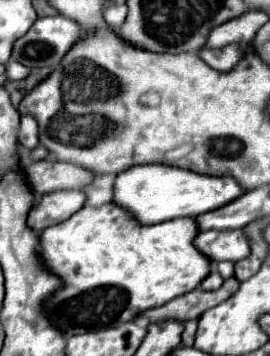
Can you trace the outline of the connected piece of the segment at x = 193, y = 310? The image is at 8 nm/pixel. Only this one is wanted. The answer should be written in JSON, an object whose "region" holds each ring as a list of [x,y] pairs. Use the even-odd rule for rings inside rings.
{"region":[[[235,277],[225,279],[223,285],[217,291],[203,291],[201,287],[175,297],[173,301],[165,303],[163,307],[151,309],[149,313],[143,313],[143,317],[147,317],[149,321],[157,321],[157,319],[181,319],[181,321],[189,321],[199,317],[203,311],[223,303],[225,299],[229,299],[235,291],[239,289],[239,281]]]}

